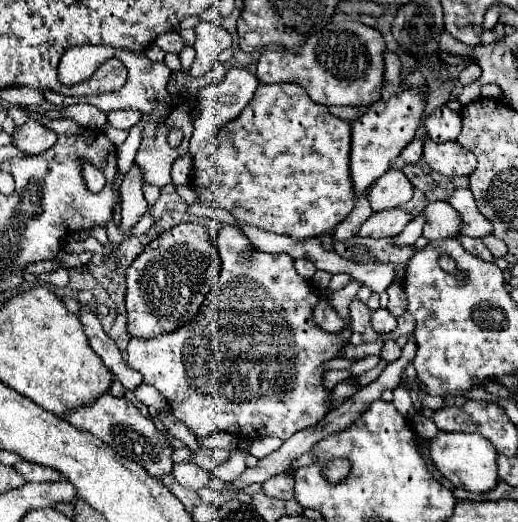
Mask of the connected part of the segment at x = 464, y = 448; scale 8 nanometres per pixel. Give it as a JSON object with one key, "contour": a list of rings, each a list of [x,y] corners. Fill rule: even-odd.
{"contour":[[[440,432],[436,438],[432,438],[432,460],[438,468],[438,472],[450,480],[456,488],[486,494],[496,488],[500,482],[498,476],[498,452],[494,452],[494,446],[478,434],[462,434],[462,432]]]}

